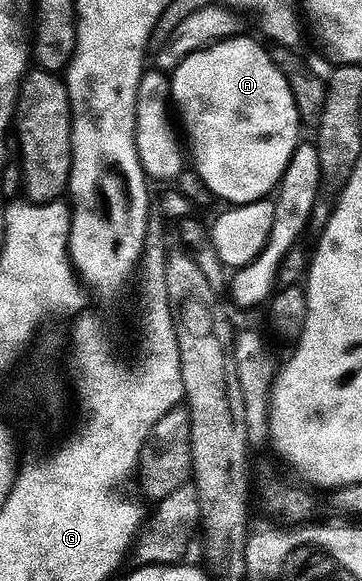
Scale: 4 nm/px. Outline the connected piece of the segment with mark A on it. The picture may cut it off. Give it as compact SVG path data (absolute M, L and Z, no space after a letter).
M232 37L195 51L171 74L171 102L187 139L192 169L194 166L202 184L215 197L229 202L225 204L230 207L268 199L278 189L303 138L303 123L295 108L295 96L291 96L291 88L283 72L279 72L272 53L243 37Z

